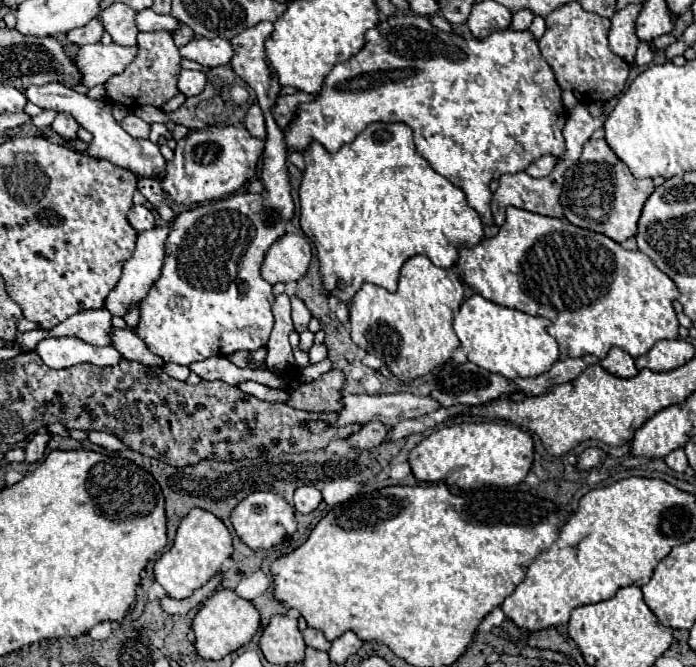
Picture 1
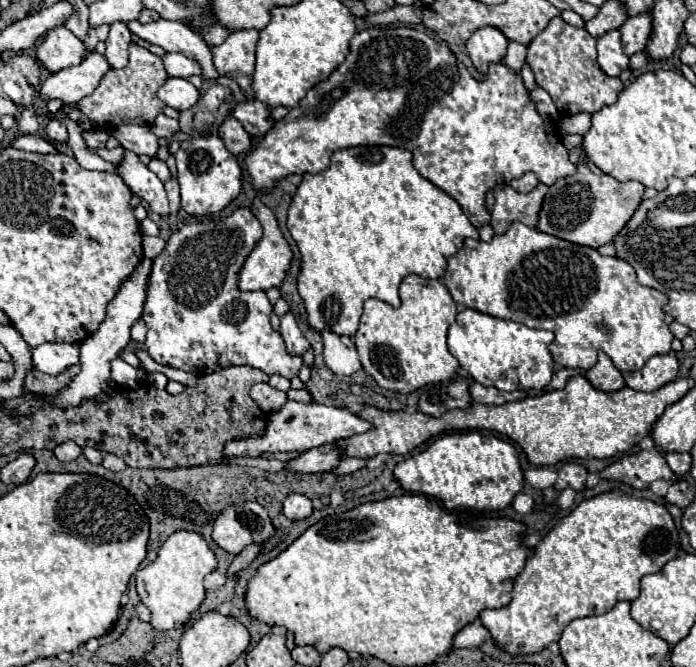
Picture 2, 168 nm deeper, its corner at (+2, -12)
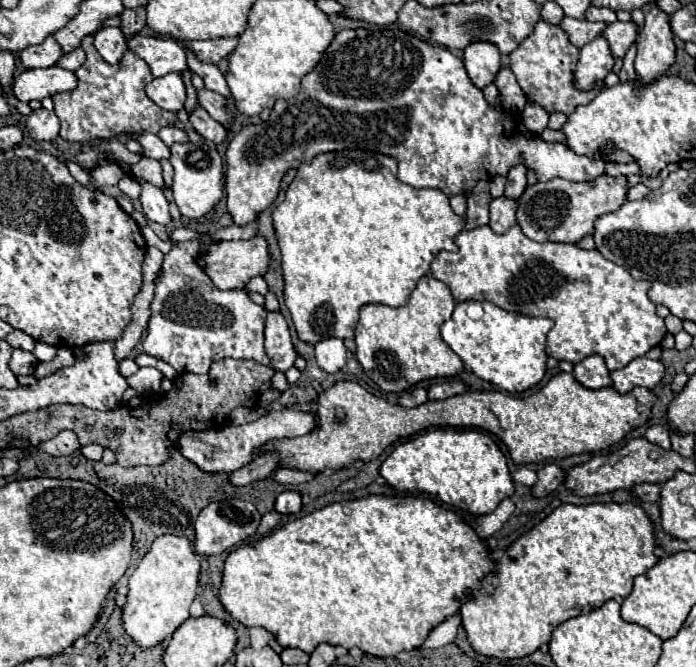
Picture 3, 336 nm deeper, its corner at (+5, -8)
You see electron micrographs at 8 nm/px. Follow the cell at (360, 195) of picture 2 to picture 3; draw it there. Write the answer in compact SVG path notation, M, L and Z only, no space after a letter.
M340 150L340 152L326 152L318 154L310 164L302 164L298 168L296 178L286 190L286 198L282 204L278 204L272 212L274 228L278 236L278 244L282 250L282 270L284 270L284 302L292 314L298 338L310 344L316 344L318 340L336 336L336 338L352 338L356 320L358 320L358 308L370 302L386 304L386 306L402 306L404 296L410 294L410 290L416 286L416 282L430 272L430 264L442 250L456 250L454 236L464 230L464 218L454 214L450 208L450 200L442 190L436 188L412 188L410 184L404 184L396 178L398 162L392 156L378 154L378 152L364 152L364 150Z

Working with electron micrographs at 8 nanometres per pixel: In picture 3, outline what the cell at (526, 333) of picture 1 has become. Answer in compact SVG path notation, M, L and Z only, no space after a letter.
M465 301L456 304L456 310L448 322L442 324L442 340L450 346L452 352L456 352L464 366L468 366L478 378L510 392L520 394L532 386L536 386L544 374L546 374L546 334L554 326L550 318L530 318L514 312L506 312L487 301Z

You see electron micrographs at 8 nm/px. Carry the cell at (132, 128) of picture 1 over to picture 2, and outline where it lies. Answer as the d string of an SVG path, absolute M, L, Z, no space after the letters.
M129 124L129 126L119 126L111 132L111 136L115 140L119 140L119 144L135 154L147 154L147 156L155 156L157 150L159 150L159 144L157 144L157 136L151 132L149 126L135 126L135 124Z

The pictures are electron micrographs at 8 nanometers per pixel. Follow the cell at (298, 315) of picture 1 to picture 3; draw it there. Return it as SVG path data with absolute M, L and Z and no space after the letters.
M268 312L264 334L266 334L266 342L264 342L266 354L272 360L272 368L280 372L286 372L288 368L292 368L298 354L292 344L288 322L280 312Z

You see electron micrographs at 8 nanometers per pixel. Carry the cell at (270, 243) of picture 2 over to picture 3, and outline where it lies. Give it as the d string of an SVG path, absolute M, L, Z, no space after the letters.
M254 236L250 240L236 240L236 242L218 242L204 246L204 258L198 262L206 266L206 274L214 280L216 288L220 290L232 290L232 288L246 288L246 284L254 276L264 276L270 266L270 252L268 242L262 236Z

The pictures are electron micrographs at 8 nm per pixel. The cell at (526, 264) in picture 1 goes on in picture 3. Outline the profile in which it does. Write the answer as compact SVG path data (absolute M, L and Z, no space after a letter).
M518 224L504 234L494 234L490 226L464 230L456 236L458 252L440 252L430 268L436 280L442 280L456 302L464 300L488 300L506 312L518 312L522 316L542 316L554 320L548 332L546 354L554 360L568 360L572 364L586 356L598 354L606 360L608 370L628 366L634 358L646 356L646 352L662 342L666 336L664 320L656 314L656 306L648 298L650 284L646 280L634 280L622 266L606 260L598 250L582 250L576 244L560 242L534 242L526 238Z

